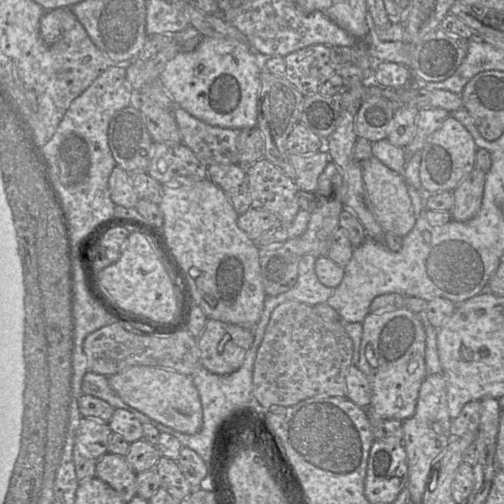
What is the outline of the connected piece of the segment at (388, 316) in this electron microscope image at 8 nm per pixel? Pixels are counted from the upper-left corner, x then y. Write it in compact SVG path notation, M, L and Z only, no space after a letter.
M403 307L396 310L370 312L363 321L358 368L367 376L372 388L370 405L366 408L369 419L382 417L404 421L416 410L419 389L427 376L425 366L426 332L418 315Z

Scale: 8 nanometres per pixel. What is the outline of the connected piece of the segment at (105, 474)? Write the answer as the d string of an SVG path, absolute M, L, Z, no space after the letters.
M105 453L96 463L96 477L107 483L125 502L137 495L137 473L125 456Z

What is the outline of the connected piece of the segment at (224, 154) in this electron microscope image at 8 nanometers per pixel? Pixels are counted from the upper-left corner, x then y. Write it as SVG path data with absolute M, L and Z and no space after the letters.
M177 106L174 107L173 116L179 129L181 143L191 149L205 165L239 164L237 138L240 130L211 126Z

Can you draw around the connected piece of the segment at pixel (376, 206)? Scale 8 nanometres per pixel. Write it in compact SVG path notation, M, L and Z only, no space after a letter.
M372 156L361 162L362 174L373 212L385 232L406 236L415 226L417 217L408 193L408 184L403 175L391 170L378 158Z

